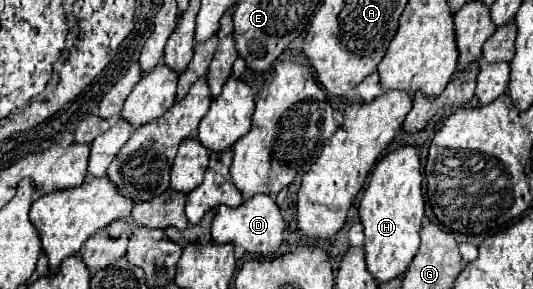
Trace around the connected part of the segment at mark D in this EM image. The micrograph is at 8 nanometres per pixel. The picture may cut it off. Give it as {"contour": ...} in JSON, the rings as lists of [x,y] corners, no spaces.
{"contour":[[[253,195],[249,197],[249,201],[237,205],[237,209],[229,209],[227,205],[221,205],[211,225],[213,241],[217,243],[231,241],[235,245],[245,247],[247,253],[257,253],[257,255],[273,255],[283,241],[283,231],[285,231],[285,221],[281,209],[275,203],[275,199],[269,195]]]}

